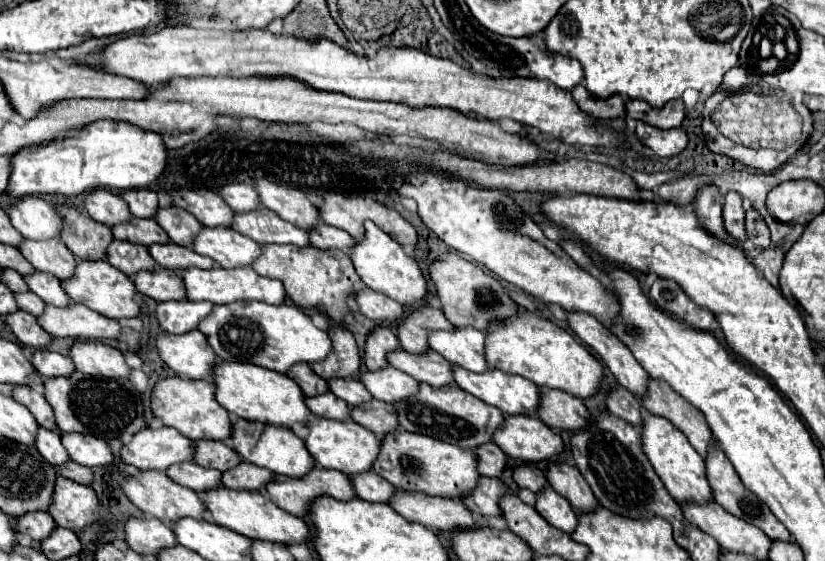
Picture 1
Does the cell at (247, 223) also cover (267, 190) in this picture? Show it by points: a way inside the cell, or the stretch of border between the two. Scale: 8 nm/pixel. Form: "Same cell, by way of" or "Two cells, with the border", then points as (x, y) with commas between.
Two cells, with the border (262, 207), (269, 208), (269, 210), (281, 216), (283, 220), (309, 231)

